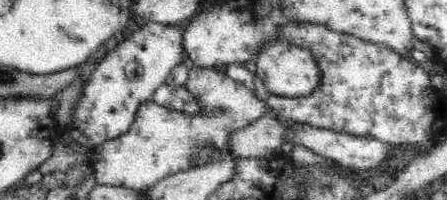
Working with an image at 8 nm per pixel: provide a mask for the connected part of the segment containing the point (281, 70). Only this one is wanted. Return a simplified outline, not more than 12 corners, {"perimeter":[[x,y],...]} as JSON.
{"perimeter":[[265,41],[257,77],[273,95],[298,98],[320,85],[311,52]]}

